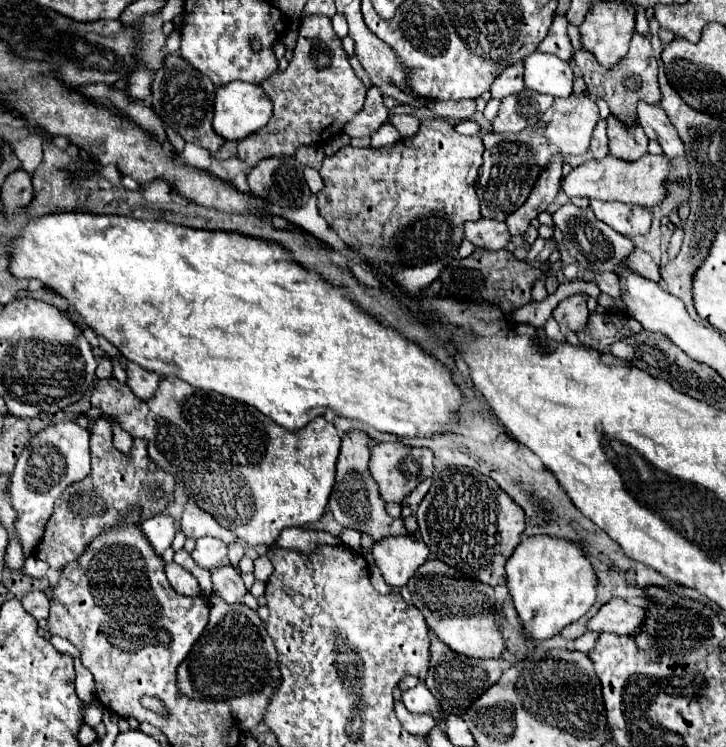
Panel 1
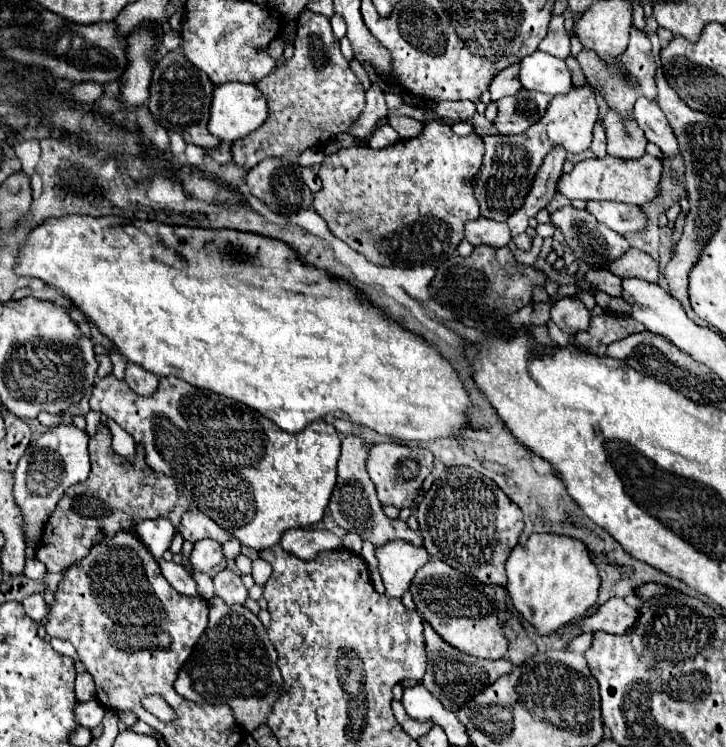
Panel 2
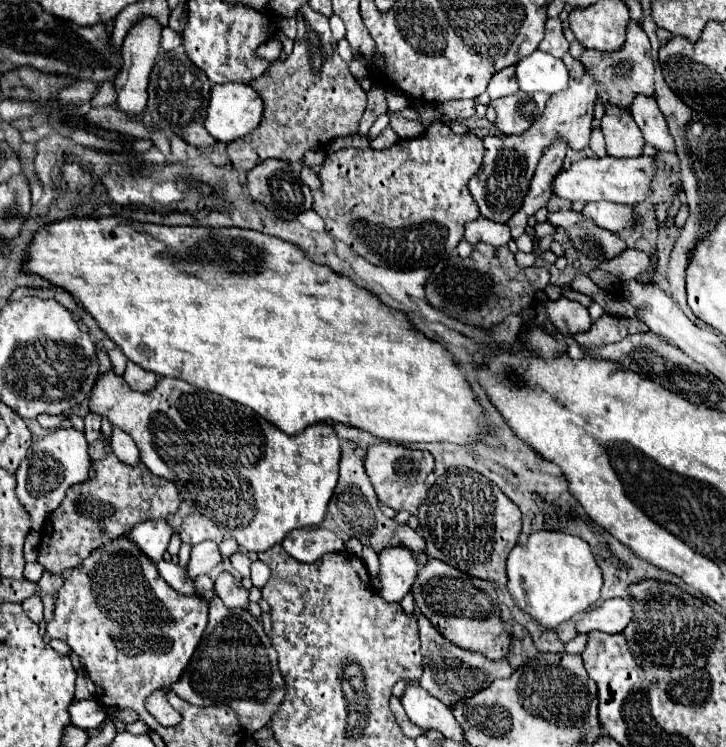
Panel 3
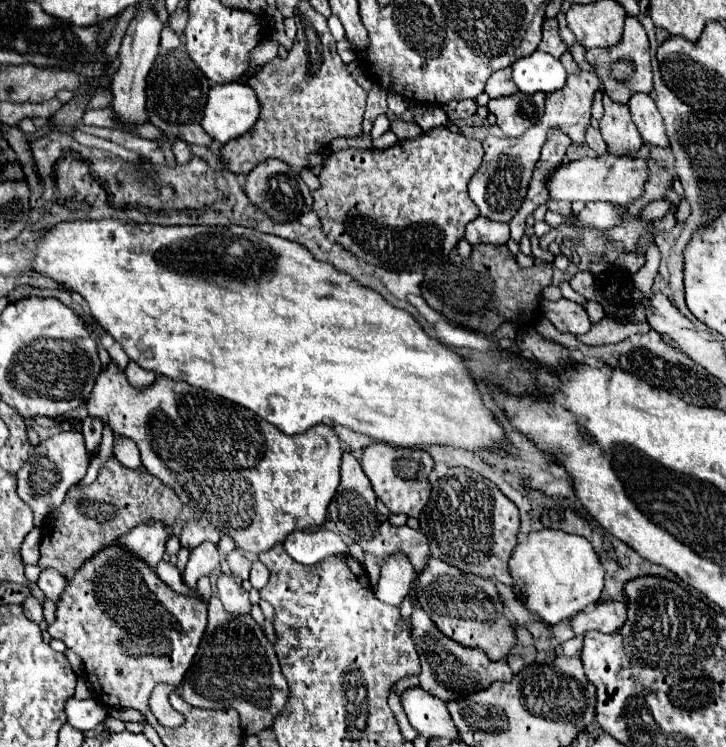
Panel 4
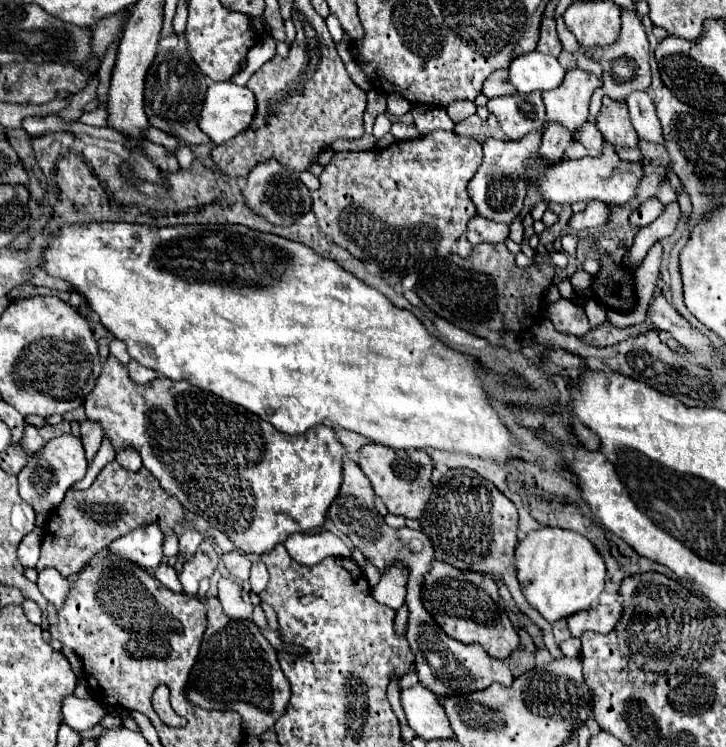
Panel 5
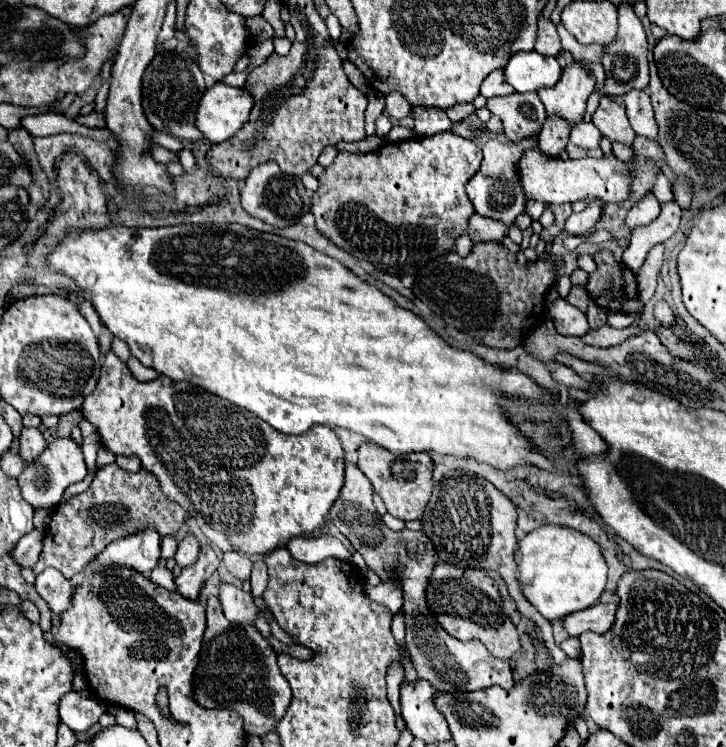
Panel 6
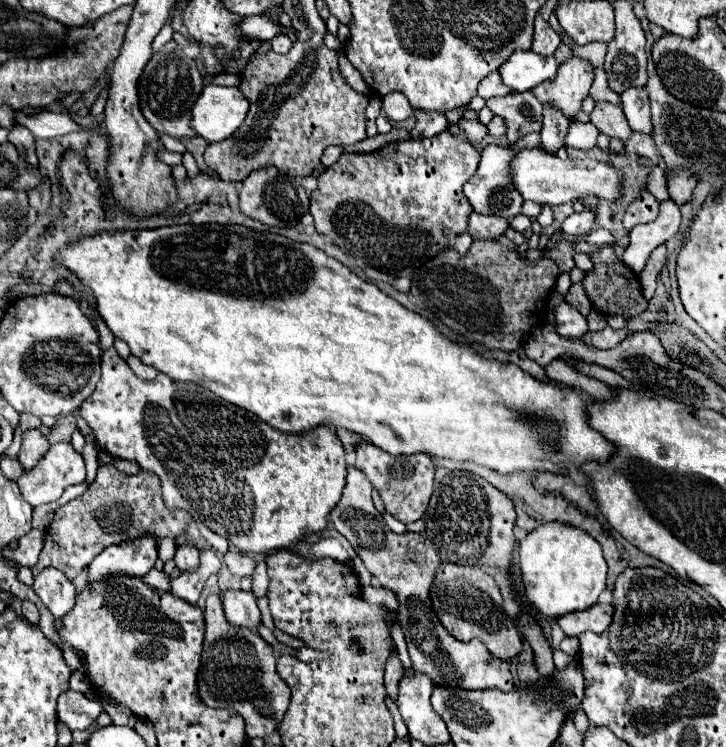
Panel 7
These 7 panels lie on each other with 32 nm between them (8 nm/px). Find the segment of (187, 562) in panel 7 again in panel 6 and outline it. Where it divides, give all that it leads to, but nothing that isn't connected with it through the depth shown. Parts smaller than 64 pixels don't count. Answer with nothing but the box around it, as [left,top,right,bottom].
[174,534,198,566]

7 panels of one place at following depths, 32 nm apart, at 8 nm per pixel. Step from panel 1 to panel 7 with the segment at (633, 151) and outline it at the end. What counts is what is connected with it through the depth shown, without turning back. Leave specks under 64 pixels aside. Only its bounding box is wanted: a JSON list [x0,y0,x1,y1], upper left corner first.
[590,100,632,142]

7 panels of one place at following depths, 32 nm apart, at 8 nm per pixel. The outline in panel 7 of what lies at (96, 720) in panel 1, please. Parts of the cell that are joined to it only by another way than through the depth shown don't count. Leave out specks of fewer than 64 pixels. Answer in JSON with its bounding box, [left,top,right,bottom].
[58,692,104,730]

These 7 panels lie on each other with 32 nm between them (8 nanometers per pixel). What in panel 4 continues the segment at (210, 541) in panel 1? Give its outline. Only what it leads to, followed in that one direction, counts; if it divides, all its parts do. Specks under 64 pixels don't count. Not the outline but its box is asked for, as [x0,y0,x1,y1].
[184,542,220,590]

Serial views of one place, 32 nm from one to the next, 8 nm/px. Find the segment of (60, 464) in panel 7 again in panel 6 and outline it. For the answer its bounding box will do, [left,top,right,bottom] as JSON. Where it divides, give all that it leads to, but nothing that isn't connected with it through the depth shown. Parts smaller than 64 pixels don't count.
[18,438,86,510]

